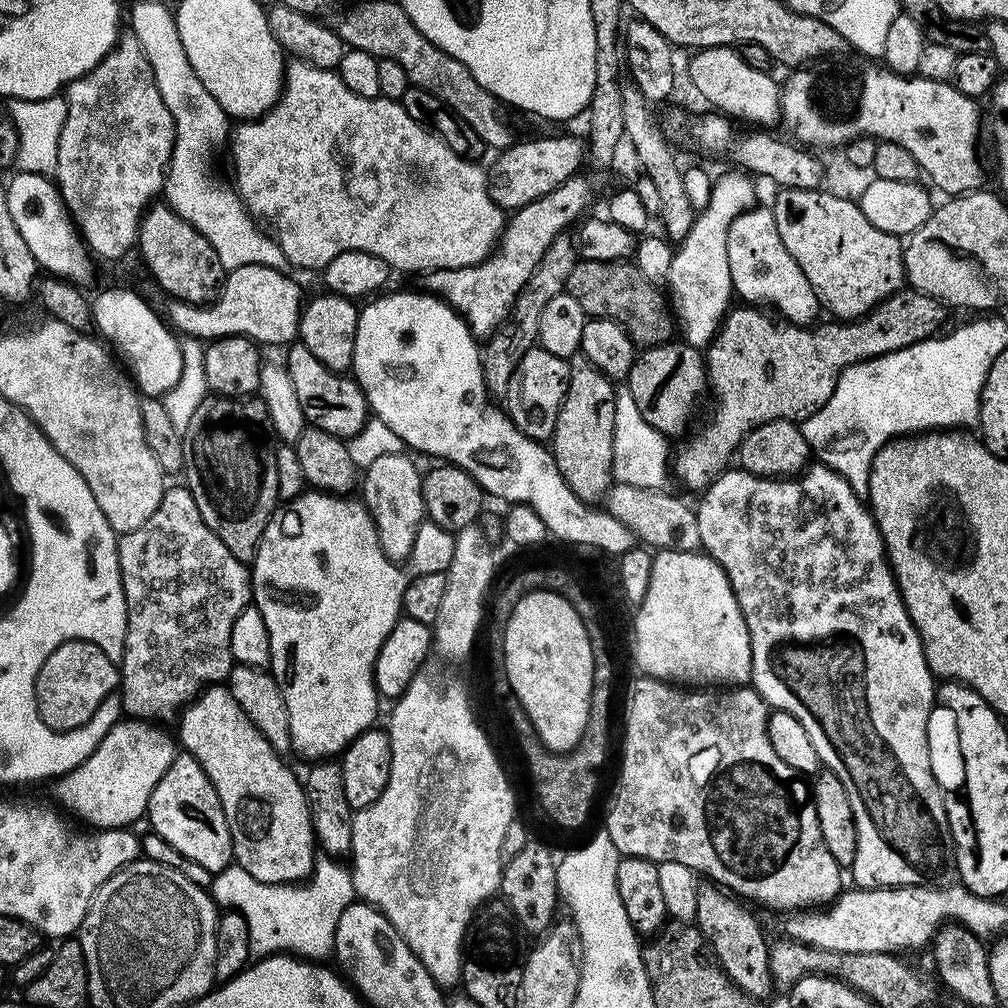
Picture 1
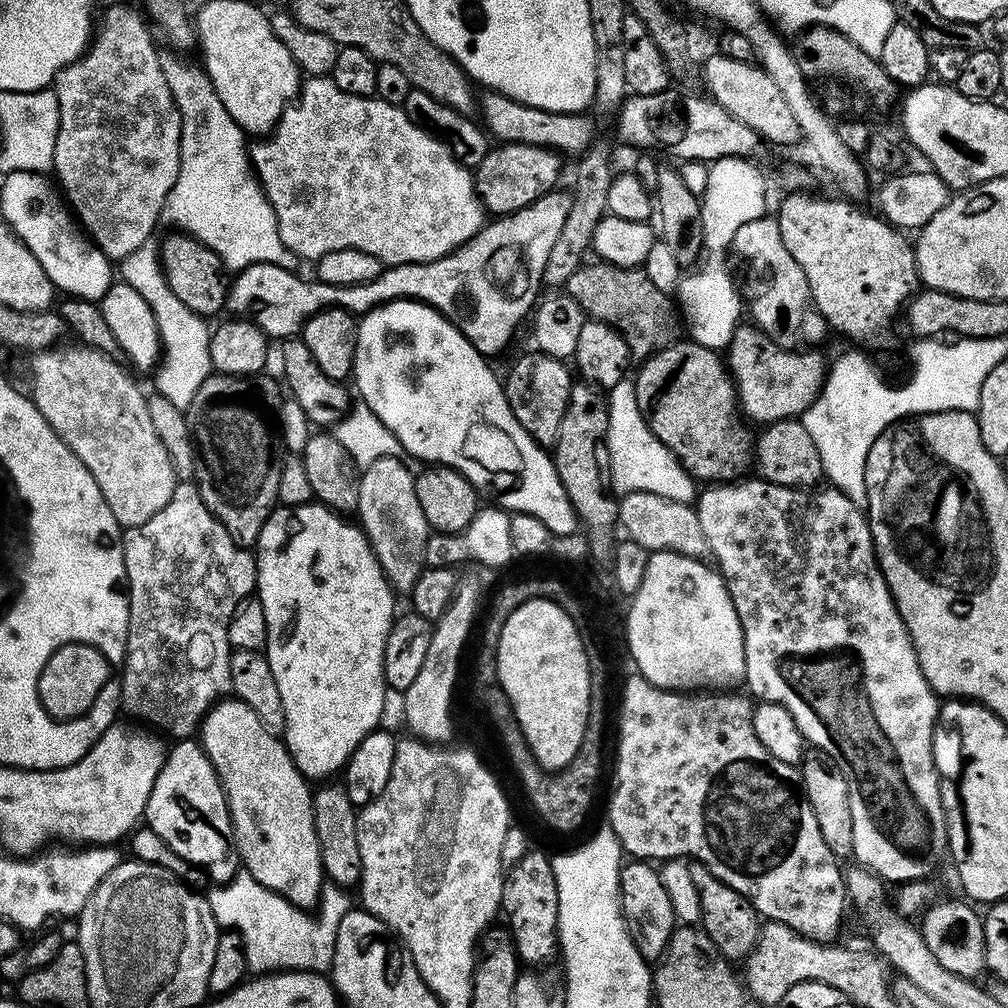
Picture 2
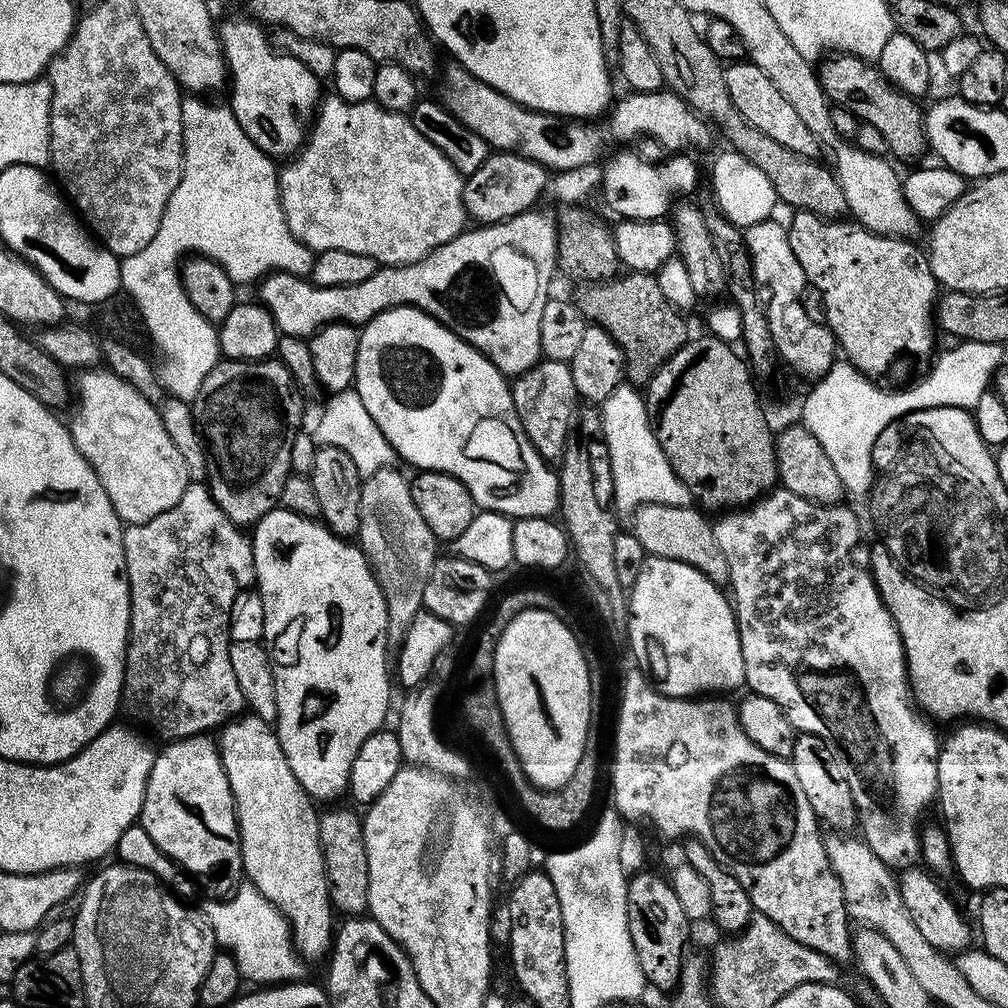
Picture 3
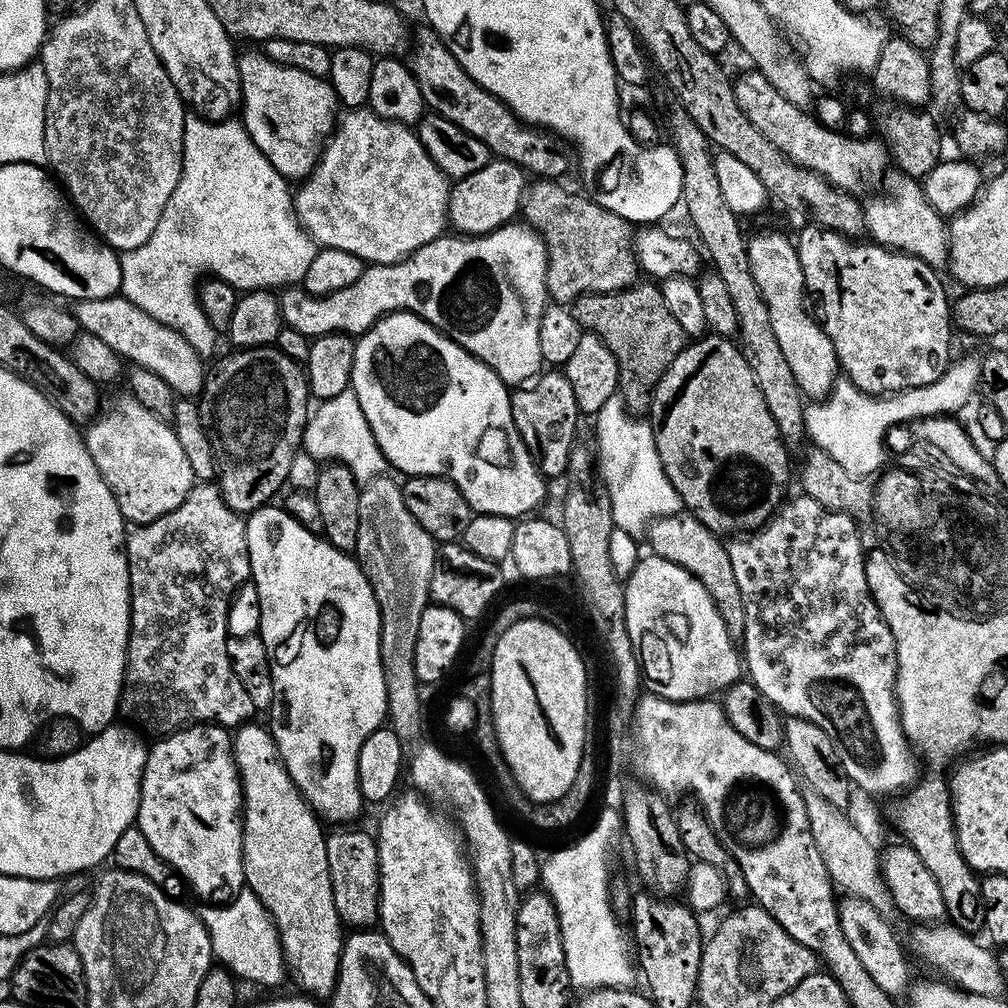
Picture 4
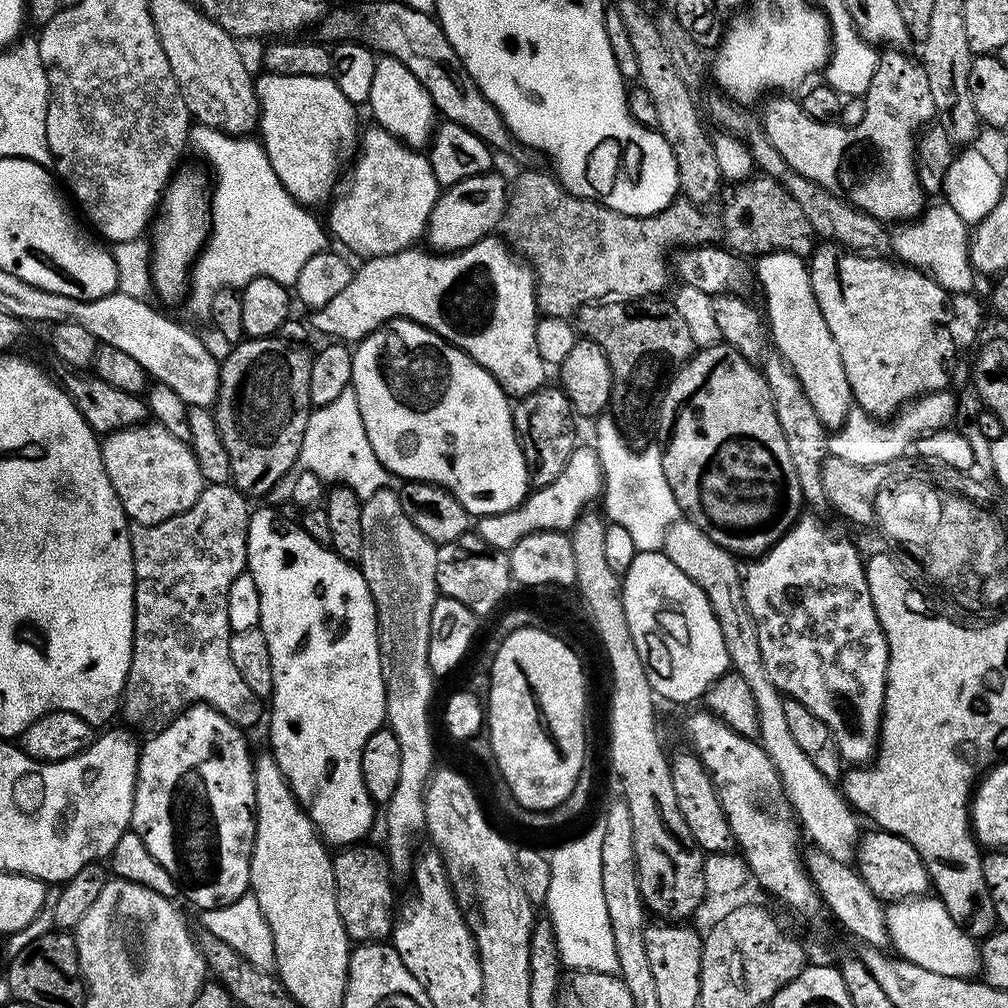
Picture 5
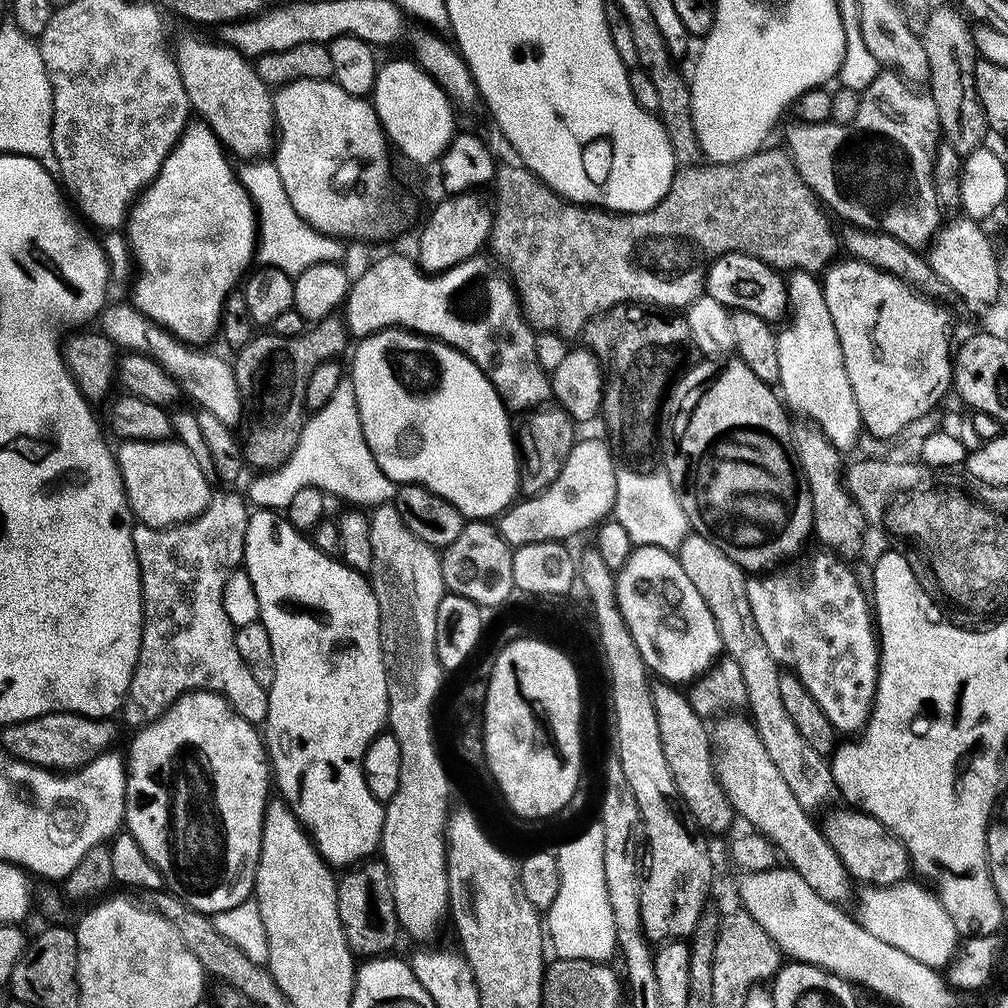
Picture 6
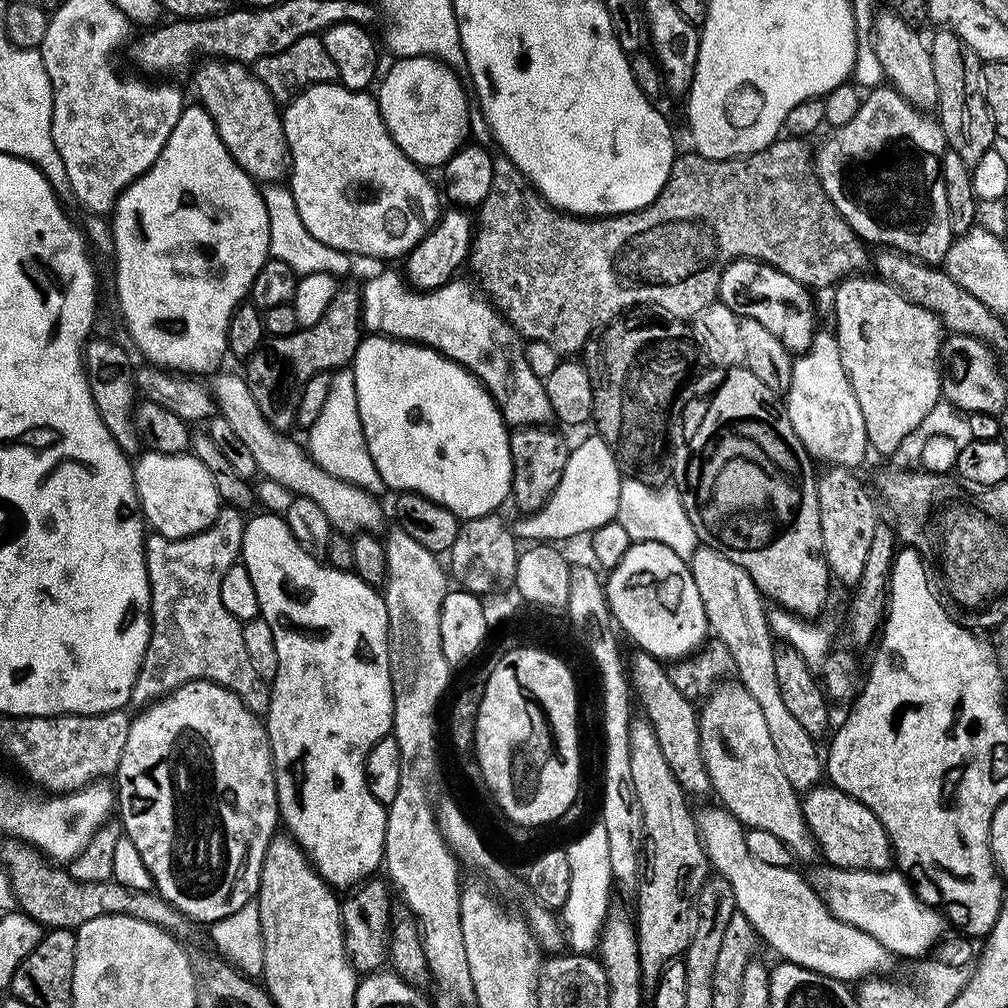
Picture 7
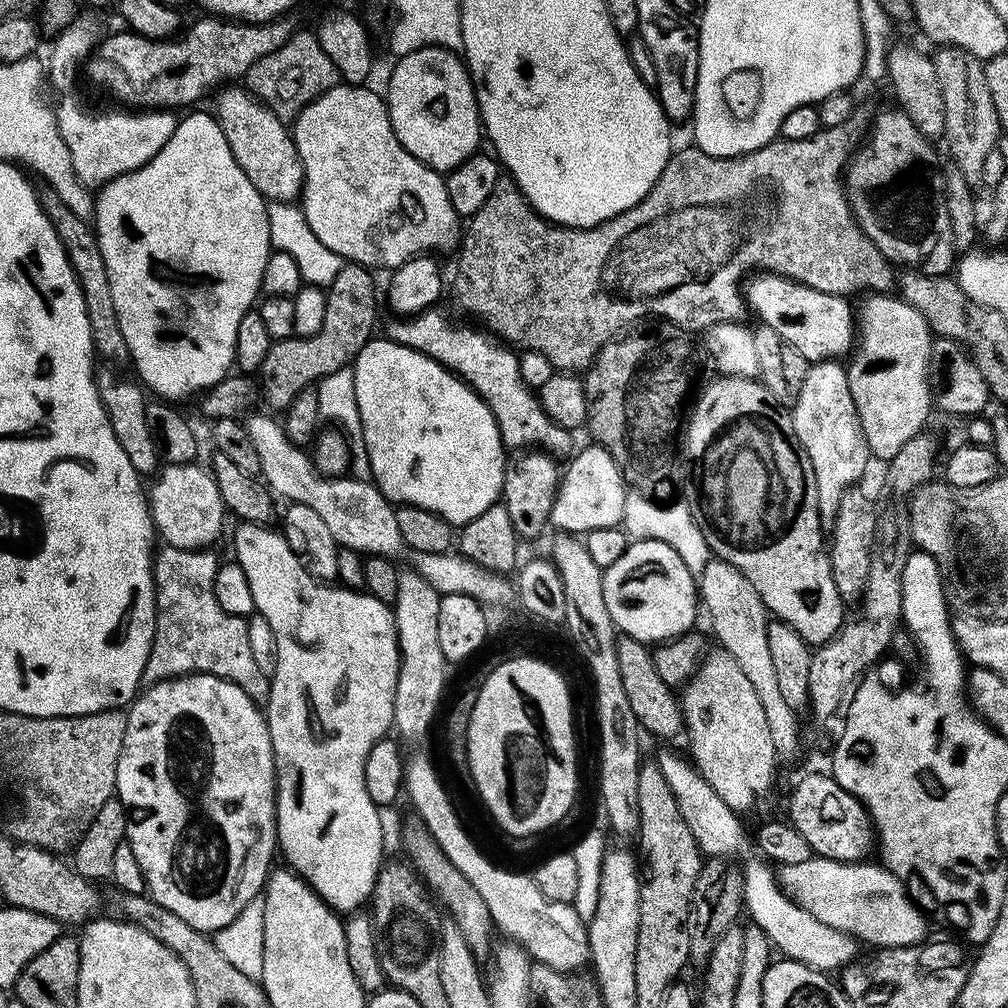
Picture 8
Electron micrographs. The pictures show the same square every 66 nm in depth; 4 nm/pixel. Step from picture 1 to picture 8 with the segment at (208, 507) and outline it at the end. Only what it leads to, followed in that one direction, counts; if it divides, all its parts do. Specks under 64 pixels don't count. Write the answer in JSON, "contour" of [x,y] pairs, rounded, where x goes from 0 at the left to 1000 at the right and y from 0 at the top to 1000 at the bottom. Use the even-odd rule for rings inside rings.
{"contour":[[[338,261],[331,280],[324,283],[323,316],[319,327],[307,333],[289,333],[273,338],[256,370],[256,389],[270,405],[281,407],[292,399],[301,385],[309,385],[323,371],[346,364],[353,353],[370,336],[373,325],[373,278],[362,263]]]}

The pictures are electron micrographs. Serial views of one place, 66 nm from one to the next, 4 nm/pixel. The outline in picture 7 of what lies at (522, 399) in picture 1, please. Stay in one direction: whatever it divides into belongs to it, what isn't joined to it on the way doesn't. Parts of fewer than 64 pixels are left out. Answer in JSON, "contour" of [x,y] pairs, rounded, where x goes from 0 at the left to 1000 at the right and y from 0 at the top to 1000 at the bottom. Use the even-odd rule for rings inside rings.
{"contour":[[[525,423],[511,426],[505,432],[506,454],[508,455],[507,499],[512,499],[515,509],[528,510],[542,500],[554,478],[558,478],[558,466],[562,466],[565,440],[563,440],[548,423]]]}

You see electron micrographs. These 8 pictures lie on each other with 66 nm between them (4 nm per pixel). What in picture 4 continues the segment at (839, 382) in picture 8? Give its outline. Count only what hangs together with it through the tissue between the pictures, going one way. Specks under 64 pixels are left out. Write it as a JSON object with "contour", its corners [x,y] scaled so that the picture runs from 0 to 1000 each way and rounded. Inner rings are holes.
{"contour":[[[770,230],[763,234],[745,235],[742,238],[742,259],[748,280],[752,280],[760,296],[764,319],[768,319],[768,335],[772,335],[772,343],[776,343],[776,351],[780,351],[780,359],[784,359],[784,367],[788,367],[792,383],[799,394],[820,394],[831,376],[829,348],[817,330],[816,320],[798,307],[800,283],[789,241]]]}

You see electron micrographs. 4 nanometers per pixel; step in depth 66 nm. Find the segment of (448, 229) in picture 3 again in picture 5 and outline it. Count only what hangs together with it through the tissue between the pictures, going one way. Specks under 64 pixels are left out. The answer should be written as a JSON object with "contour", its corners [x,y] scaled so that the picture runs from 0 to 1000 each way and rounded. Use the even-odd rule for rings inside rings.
{"contour":[[[368,126],[362,131],[360,128],[356,136],[355,150],[352,152],[353,164],[349,167],[345,188],[337,195],[334,193],[328,199],[329,207],[325,210],[325,218],[323,217],[324,229],[330,235],[333,233],[346,246],[344,247],[346,251],[354,250],[357,256],[382,254],[410,245],[414,241],[413,237],[416,234],[418,237],[422,233],[425,217],[438,189],[436,181],[431,177],[431,169],[427,165],[424,154],[420,150],[405,146],[381,127]]]}

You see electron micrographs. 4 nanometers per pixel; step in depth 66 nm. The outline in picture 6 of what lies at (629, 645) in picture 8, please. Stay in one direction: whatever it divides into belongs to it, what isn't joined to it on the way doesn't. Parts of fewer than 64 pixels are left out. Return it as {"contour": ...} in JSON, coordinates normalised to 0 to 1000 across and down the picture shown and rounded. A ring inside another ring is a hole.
{"contour":[[[651,677],[647,679],[649,708],[653,712],[653,729],[657,731],[657,748],[661,748],[661,760],[669,768],[669,780],[675,789],[675,797],[690,813],[689,820],[702,825],[718,825],[728,814],[726,797],[714,778],[708,753],[708,734],[699,711],[688,708],[682,689],[674,682]]]}

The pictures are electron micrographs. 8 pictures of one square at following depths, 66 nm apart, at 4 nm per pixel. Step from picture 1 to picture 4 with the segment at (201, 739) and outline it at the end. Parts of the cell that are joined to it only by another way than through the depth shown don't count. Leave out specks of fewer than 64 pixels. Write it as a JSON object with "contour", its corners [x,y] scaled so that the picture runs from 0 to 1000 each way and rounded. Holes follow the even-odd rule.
{"contour":[[[247,716],[238,719],[233,723],[230,730],[230,747],[234,753],[234,763],[238,769],[240,779],[240,816],[242,818],[242,876],[260,895],[260,899],[270,909],[270,914],[274,917],[274,922],[278,928],[278,938],[282,943],[282,954],[285,963],[294,971],[295,981],[301,982],[307,989],[321,990],[328,989],[330,982],[333,980],[333,967],[337,961],[337,942],[341,939],[343,932],[342,926],[339,924],[339,918],[335,911],[335,903],[331,903],[331,887],[327,883],[327,859],[323,855],[323,835],[321,834],[323,825],[319,820],[318,814],[313,806],[310,805],[302,790],[298,787],[298,781],[288,772],[288,768],[284,764],[284,760],[280,756],[280,752],[276,748],[276,740],[272,736],[269,725],[265,721],[262,722],[255,716]]]}

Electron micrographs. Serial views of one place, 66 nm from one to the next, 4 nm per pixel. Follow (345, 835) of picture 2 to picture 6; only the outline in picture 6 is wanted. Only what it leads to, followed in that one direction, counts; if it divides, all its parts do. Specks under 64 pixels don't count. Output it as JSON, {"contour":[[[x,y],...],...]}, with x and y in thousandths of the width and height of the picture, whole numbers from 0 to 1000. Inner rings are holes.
{"contour":[[[366,851],[358,856],[348,858],[342,869],[333,875],[335,891],[335,911],[339,915],[341,930],[350,949],[368,950],[383,948],[390,943],[393,932],[399,929],[397,913],[393,909],[391,887],[385,860],[380,852]]]}

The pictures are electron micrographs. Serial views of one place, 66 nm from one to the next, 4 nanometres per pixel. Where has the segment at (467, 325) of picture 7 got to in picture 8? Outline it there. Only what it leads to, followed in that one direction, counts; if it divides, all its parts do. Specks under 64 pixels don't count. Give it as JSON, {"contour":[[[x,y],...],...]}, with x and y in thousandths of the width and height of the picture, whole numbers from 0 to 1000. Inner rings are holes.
{"contour":[[[430,304],[414,313],[390,316],[383,329],[384,336],[404,345],[413,345],[470,386],[482,399],[501,445],[539,446],[549,450],[562,447],[567,440],[568,430],[549,419],[538,407],[535,392],[518,379],[518,371],[514,367],[515,352],[495,333],[489,333],[483,327],[447,321],[443,312],[437,308]]]}

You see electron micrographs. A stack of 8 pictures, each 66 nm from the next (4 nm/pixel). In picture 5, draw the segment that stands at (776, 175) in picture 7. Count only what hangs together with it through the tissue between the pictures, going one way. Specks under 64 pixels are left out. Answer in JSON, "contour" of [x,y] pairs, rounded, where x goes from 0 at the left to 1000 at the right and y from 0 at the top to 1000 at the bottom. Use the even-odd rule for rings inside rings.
{"contour":[[[532,169],[517,170],[520,172],[512,180],[507,180],[498,230],[501,230],[499,233],[503,241],[526,263],[532,275],[532,301],[541,313],[567,315],[579,302],[595,300],[600,296],[618,296],[626,300],[632,296],[650,295],[658,291],[655,289],[663,282],[665,251],[676,244],[698,244],[703,241],[702,236],[706,232],[704,222],[694,211],[697,209],[684,198],[672,197],[647,214],[626,214],[605,208],[592,198],[568,194],[556,184],[547,170],[528,170]],[[747,174],[735,179],[722,195],[719,193],[718,212],[714,222],[718,225],[717,241],[725,249],[739,256],[753,256],[759,250],[787,250],[790,254],[805,255],[808,249],[808,231],[796,210],[796,204],[766,175]]]}

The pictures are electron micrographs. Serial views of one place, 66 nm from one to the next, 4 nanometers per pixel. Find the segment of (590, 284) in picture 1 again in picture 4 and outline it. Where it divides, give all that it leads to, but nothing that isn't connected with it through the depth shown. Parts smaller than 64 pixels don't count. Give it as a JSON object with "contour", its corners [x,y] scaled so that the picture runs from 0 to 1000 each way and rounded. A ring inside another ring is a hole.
{"contour":[[[632,280],[615,290],[583,290],[565,303],[579,328],[593,331],[605,343],[605,351],[613,359],[613,392],[628,411],[639,411],[646,406],[647,392],[657,371],[661,371],[665,359],[673,355],[681,340],[677,323],[673,323],[669,312],[661,305],[661,296],[647,282]]]}

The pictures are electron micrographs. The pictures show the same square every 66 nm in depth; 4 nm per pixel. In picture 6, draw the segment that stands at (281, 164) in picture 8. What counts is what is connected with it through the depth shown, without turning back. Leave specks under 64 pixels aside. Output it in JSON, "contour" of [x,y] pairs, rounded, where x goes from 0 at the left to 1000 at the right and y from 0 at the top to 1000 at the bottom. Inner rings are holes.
{"contour":[[[183,36],[173,44],[175,64],[177,73],[181,73],[181,85],[185,85],[185,97],[189,110],[198,114],[195,116],[205,123],[206,128],[218,138],[219,144],[231,156],[246,155],[242,157],[250,161],[257,160],[265,156],[262,155],[265,151],[267,154],[271,150],[276,138],[274,114],[270,104],[271,88],[256,74],[253,63],[247,57],[224,43],[211,40],[205,40],[202,36]]]}

